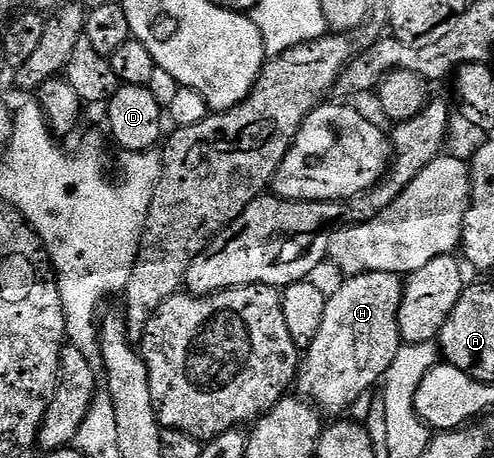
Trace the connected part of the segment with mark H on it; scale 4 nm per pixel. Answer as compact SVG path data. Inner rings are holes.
M366 271L363 274L357 274L346 278L346 282L335 292L331 291L326 304L326 309L324 316L322 316L322 325L320 325L319 332L315 336L311 344L305 349L303 358L300 361L300 365L297 369L297 387L300 388L304 385L304 378L344 378L344 400L349 405L351 402L357 398L363 390L369 390L383 379L387 370L396 359L397 354L401 350L402 343L400 340L400 333L398 332L397 324L397 312L398 308L401 306L401 292L403 290L403 279L401 275L394 273L382 273L382 272L372 272Z

